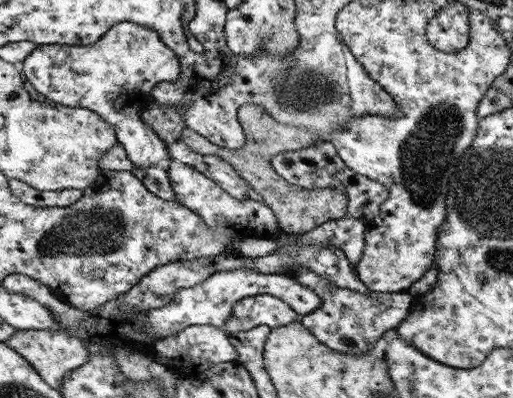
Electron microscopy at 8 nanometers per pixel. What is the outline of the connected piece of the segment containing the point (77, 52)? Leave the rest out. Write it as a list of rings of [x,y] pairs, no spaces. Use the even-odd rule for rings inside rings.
[[[126,22],[115,24],[98,43],[80,46],[71,44],[37,45],[36,50],[21,65],[25,75],[33,87],[50,99],[52,103],[68,107],[91,109],[99,113],[108,124],[112,125],[118,140],[118,148],[128,155],[132,164],[140,168],[172,164],[172,154],[167,148],[166,140],[143,120],[143,108],[148,103],[155,102],[154,88],[160,83],[182,79],[182,64],[178,53],[168,48],[156,31],[144,25]]]

